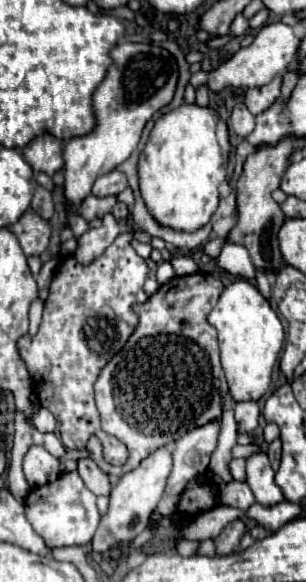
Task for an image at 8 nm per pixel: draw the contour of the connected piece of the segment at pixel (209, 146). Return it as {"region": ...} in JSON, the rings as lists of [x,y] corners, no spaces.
{"region":[[[184,102],[172,112],[162,114],[150,132],[146,148],[140,154],[140,162],[138,162],[140,190],[142,190],[142,198],[146,198],[146,206],[150,206],[150,214],[154,214],[154,218],[158,218],[162,226],[170,226],[174,230],[194,232],[202,228],[218,208],[218,200],[220,200],[218,186],[226,180],[228,154],[230,154],[228,128],[214,108]]]}

